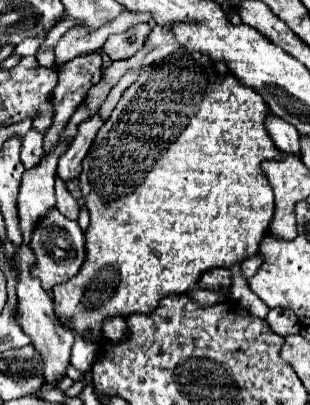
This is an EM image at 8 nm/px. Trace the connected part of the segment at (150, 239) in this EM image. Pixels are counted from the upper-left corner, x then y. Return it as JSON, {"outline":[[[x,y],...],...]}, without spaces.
{"outline":[[[179,50],[159,64],[151,64],[145,68],[139,78],[123,92],[117,108],[113,110],[111,118],[105,122],[107,130],[99,130],[87,156],[83,158],[83,172],[79,176],[79,188],[85,196],[87,210],[91,216],[91,224],[85,232],[85,246],[87,246],[87,260],[79,274],[65,284],[53,288],[53,304],[59,320],[79,336],[93,336],[97,340],[105,340],[101,334],[101,324],[107,316],[129,316],[135,312],[149,314],[157,308],[157,302],[171,294],[183,294],[195,288],[199,276],[211,268],[231,268],[235,262],[253,256],[259,248],[259,242],[267,234],[267,228],[273,218],[273,190],[261,170],[261,162],[265,160],[279,160],[281,152],[271,142],[269,132],[265,130],[265,116],[269,116],[267,104],[261,100],[257,92],[245,88],[231,72],[217,72],[215,62],[201,52],[185,52]]]}

